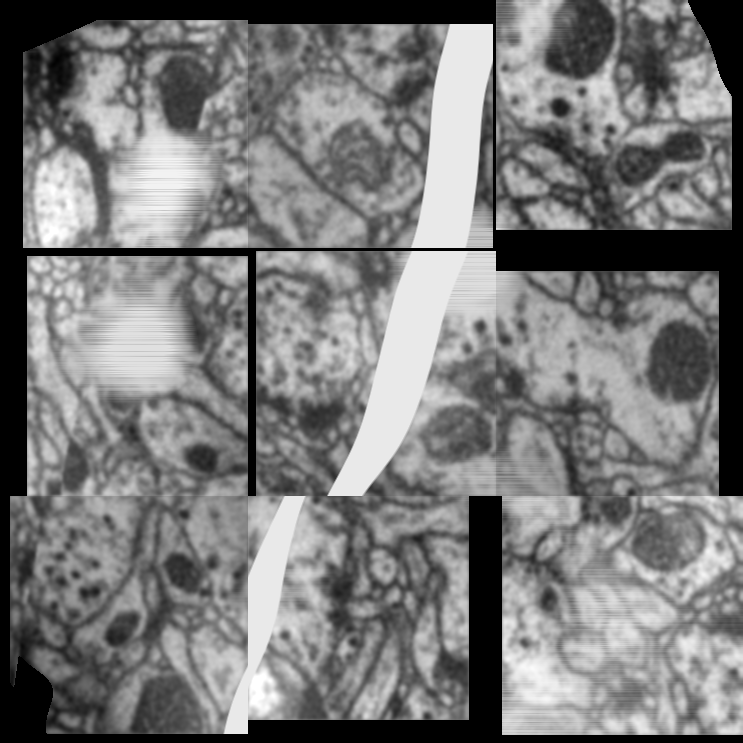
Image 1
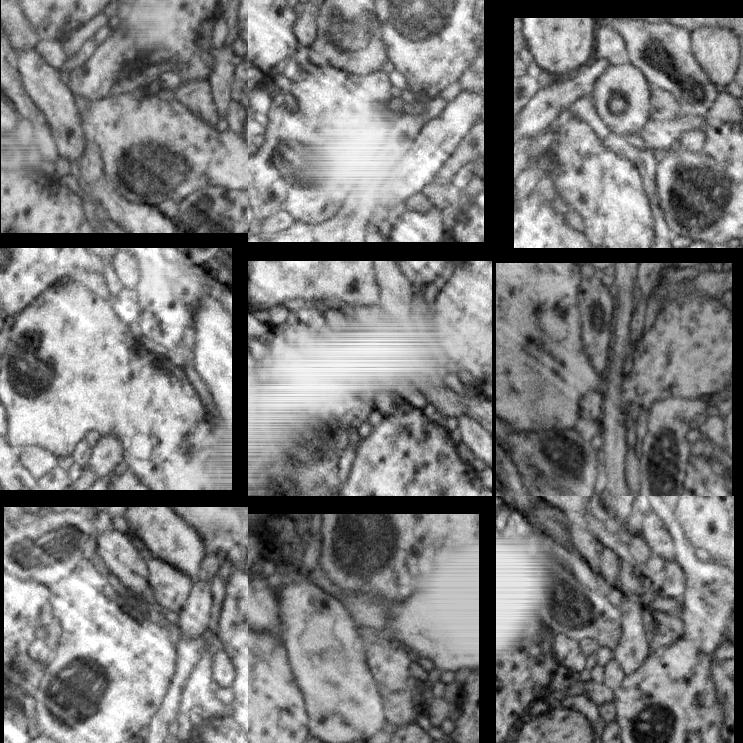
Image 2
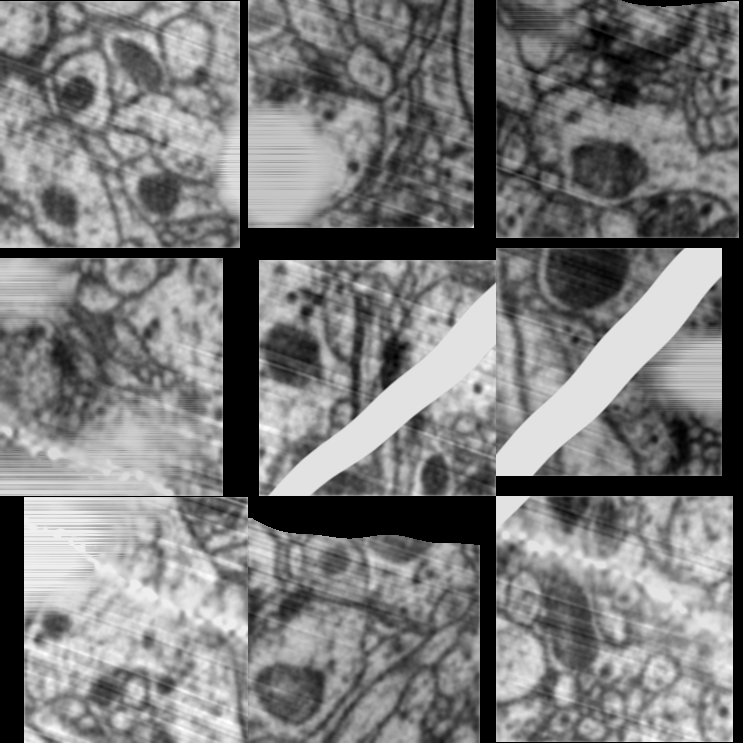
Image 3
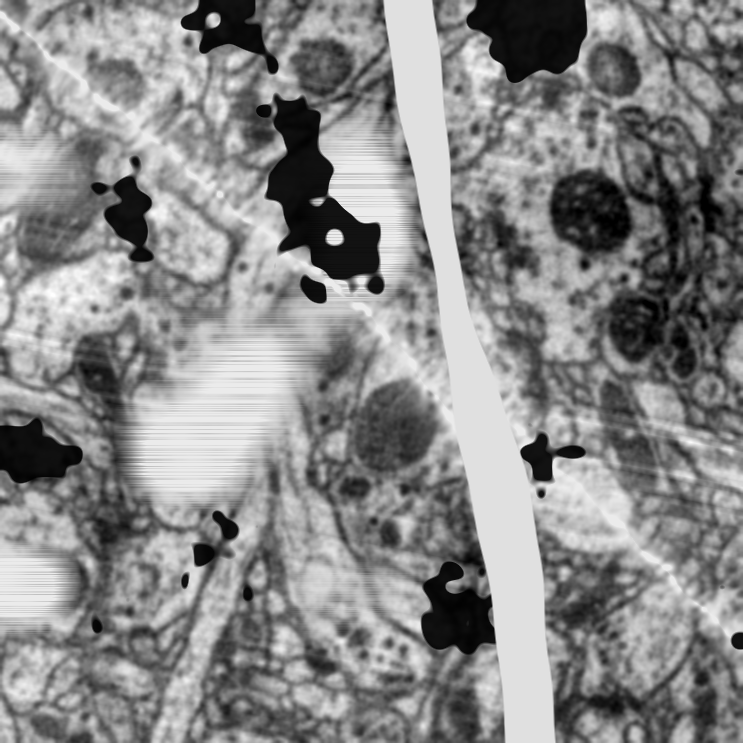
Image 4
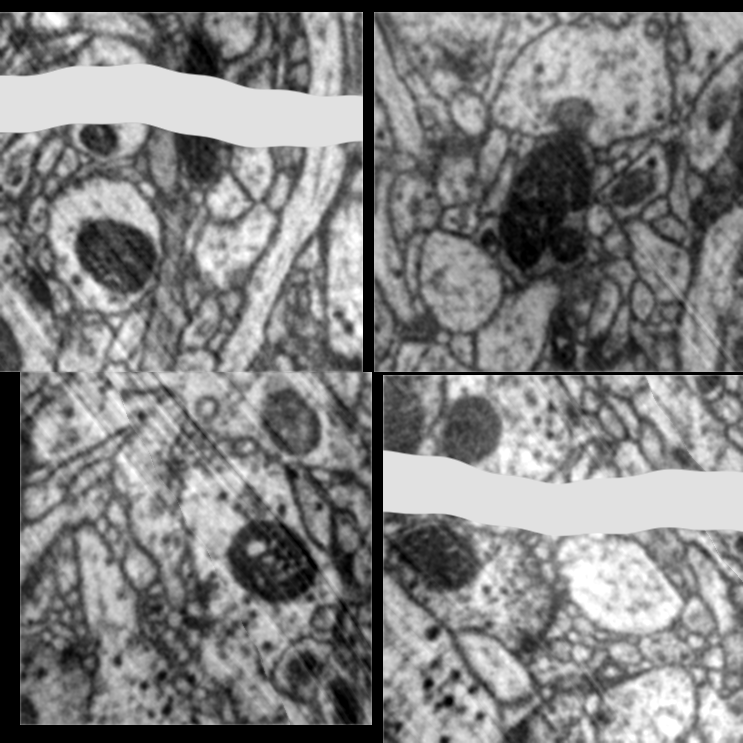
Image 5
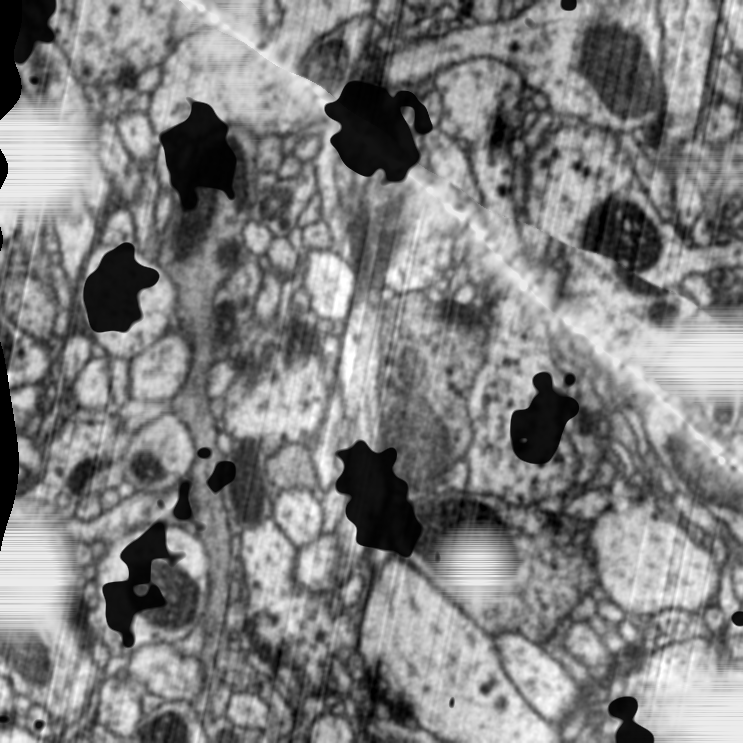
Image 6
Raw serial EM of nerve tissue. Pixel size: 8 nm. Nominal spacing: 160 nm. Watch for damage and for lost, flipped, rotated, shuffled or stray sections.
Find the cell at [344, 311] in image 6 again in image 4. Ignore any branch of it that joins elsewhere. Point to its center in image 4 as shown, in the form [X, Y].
[186, 245]

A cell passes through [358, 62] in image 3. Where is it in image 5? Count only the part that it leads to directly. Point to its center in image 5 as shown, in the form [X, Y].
[228, 202]

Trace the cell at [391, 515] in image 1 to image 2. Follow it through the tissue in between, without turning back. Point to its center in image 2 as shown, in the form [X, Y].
[344, 269]

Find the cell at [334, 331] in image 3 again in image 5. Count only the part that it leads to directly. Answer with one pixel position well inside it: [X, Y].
[318, 514]

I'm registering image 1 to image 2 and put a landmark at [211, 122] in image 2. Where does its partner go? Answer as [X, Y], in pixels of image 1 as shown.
[645, 606]

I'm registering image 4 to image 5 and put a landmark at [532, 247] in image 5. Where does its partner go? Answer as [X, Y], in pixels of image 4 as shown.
[60, 247]

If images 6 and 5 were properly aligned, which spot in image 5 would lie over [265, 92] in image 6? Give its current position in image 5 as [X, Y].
[613, 90]

